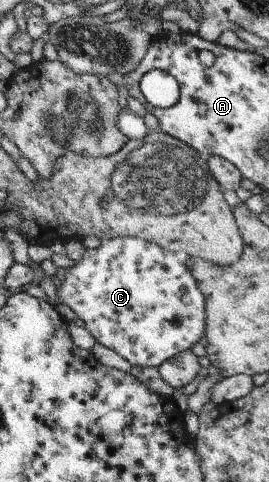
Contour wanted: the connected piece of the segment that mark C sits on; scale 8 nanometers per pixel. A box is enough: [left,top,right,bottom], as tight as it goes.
[56,237,204,367]

